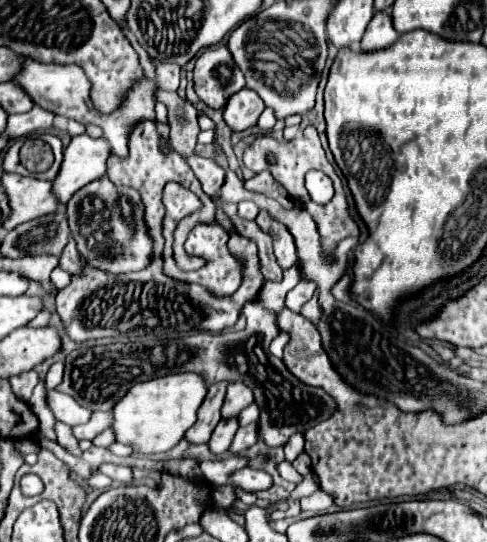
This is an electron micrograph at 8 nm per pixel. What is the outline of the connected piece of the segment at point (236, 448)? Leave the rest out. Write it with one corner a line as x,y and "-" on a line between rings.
252,422
248,426
240,426
236,436
234,436
234,442
230,446
230,452
232,454
242,454
244,450
248,450
256,442
258,442
258,424

